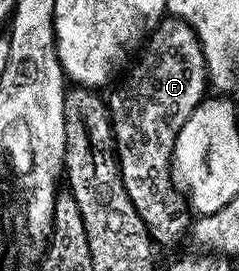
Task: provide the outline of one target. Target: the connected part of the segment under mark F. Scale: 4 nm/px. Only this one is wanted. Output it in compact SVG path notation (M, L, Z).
M171 16L161 20L155 30L148 35L135 62L127 71L128 79L106 98L108 115L112 117L112 139L116 142L116 159L122 172L122 184L126 184L126 192L134 208L138 208L138 216L142 216L142 220L147 224L153 243L160 245L161 242L164 246L172 246L190 230L189 207L181 191L170 184L170 163L175 148L175 138L186 124L187 118L206 98L204 89L209 89L210 86L208 68L204 64L200 39L192 33L191 26Z

